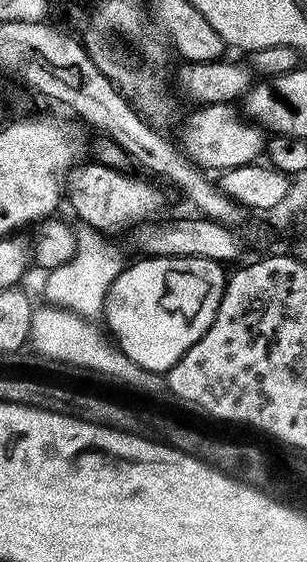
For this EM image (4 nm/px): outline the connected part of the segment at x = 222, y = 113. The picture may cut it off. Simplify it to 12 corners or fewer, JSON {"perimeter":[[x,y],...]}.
{"perimeter":[[233,103],[200,104],[179,147],[222,173],[262,158],[264,130]]}

